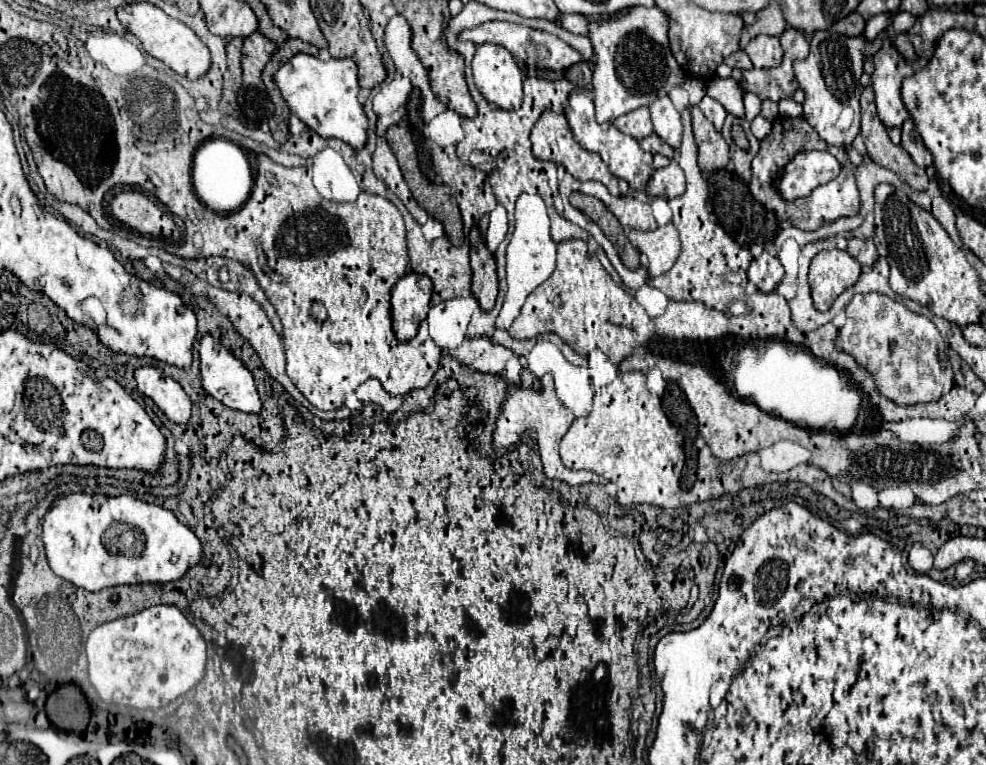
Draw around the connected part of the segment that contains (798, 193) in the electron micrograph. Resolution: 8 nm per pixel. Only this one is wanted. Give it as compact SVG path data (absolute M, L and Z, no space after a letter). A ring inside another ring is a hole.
M797 151L789 163L779 169L779 177L773 185L785 201L795 201L835 179L839 171L841 165L829 151Z

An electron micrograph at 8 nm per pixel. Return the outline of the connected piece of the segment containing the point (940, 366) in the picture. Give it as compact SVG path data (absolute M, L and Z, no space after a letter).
M879 293L855 295L847 305L845 315L847 323L839 329L835 349L849 353L867 373L871 373L875 387L883 397L909 407L937 401L953 387L947 343L927 317L917 315L903 303Z

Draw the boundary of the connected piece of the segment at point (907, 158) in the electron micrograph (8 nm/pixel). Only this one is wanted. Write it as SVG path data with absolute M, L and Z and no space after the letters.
M865 87L861 93L861 137L867 147L869 157L877 165L897 173L897 177L901 181L909 183L915 191L927 189L929 179L927 179L925 169L915 165L915 161L911 159L911 155L903 147L897 147L891 143L887 127L877 117L871 87Z

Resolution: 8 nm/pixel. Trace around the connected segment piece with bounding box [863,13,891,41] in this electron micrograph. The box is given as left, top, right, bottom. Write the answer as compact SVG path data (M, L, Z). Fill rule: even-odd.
M881 13L881 15L873 15L869 21L867 21L867 25L865 25L865 39L867 41L873 41L883 29L887 29L887 25L891 23L891 19L889 19L889 15L885 15L885 13Z

